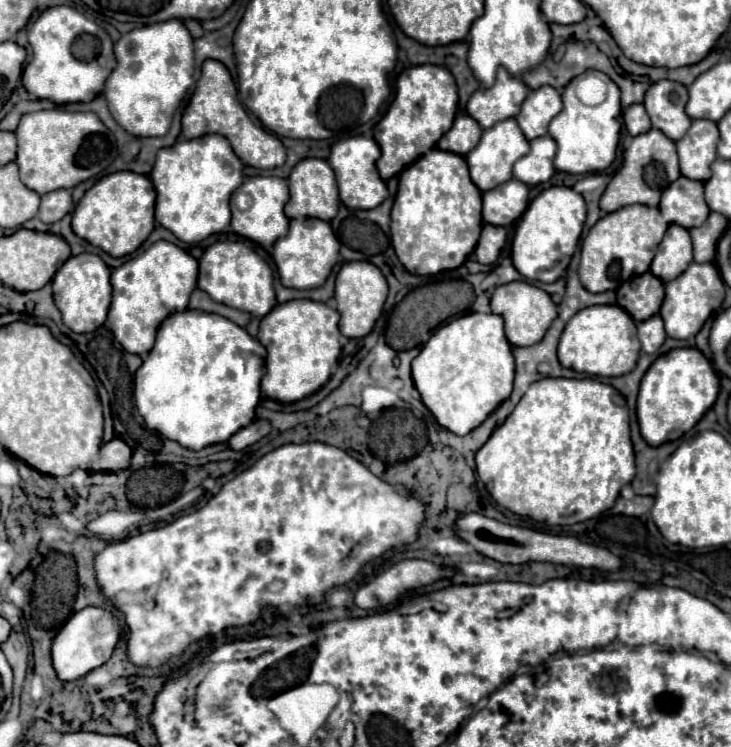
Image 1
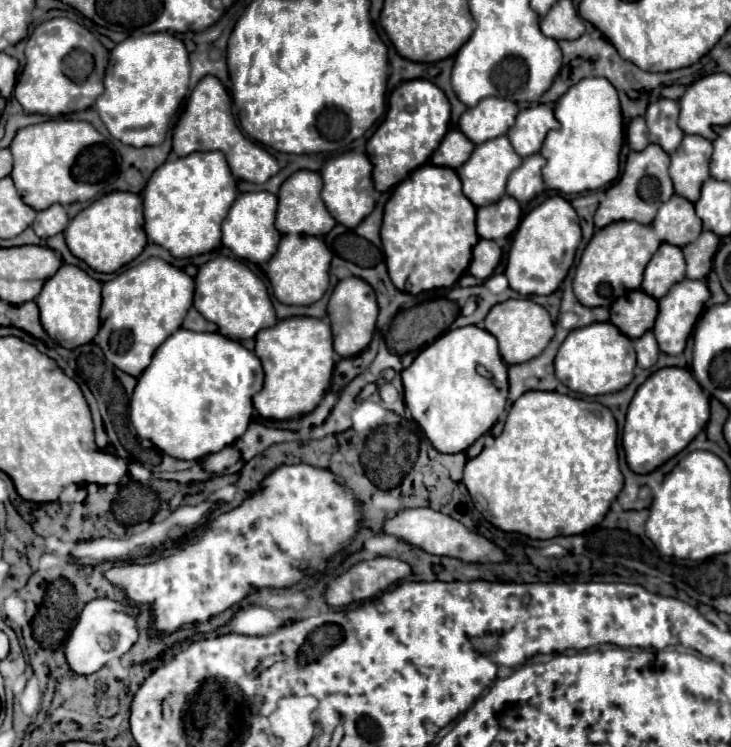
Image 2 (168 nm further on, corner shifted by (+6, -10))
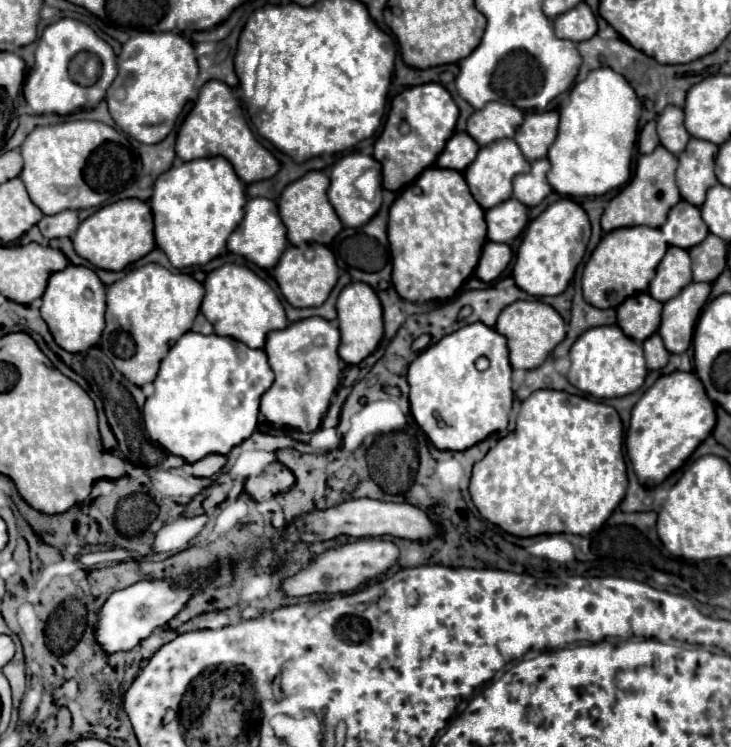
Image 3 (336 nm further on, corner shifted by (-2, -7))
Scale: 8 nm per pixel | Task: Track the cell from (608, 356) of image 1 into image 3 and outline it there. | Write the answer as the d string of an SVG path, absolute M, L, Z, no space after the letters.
M594 327L576 339L570 349L570 371L568 381L596 399L612 399L624 397L628 393L638 391L646 379L646 363L642 353L642 343L626 337L620 327Z

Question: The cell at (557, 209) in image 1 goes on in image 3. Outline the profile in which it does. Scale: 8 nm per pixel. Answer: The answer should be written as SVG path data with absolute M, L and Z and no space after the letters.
M560 199L552 203L540 217L536 217L528 225L522 237L516 255L516 265L512 269L516 285L532 297L560 295L574 277L574 271L584 257L588 241L590 241L590 221L586 211L572 199Z

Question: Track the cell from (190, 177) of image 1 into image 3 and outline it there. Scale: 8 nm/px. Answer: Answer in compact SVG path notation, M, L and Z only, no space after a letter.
M224 157L194 159L174 165L154 183L150 207L154 213L156 245L168 255L176 269L206 265L226 251L228 235L244 217L246 185L238 179Z

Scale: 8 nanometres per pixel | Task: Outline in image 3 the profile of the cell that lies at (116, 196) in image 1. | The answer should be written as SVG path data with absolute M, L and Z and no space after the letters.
M140 199L110 203L80 223L78 231L72 237L72 243L76 253L82 259L90 261L94 267L104 271L122 271L156 247L150 205Z

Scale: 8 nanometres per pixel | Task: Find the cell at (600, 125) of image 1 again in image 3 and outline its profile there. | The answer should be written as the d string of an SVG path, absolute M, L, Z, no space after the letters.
M610 67L594 69L584 81L574 83L568 103L560 109L560 127L554 145L548 151L552 169L548 171L548 183L554 191L566 197L598 197L612 189L620 189L630 179L632 154L638 137L638 121L642 115L642 101L636 97L632 85Z

